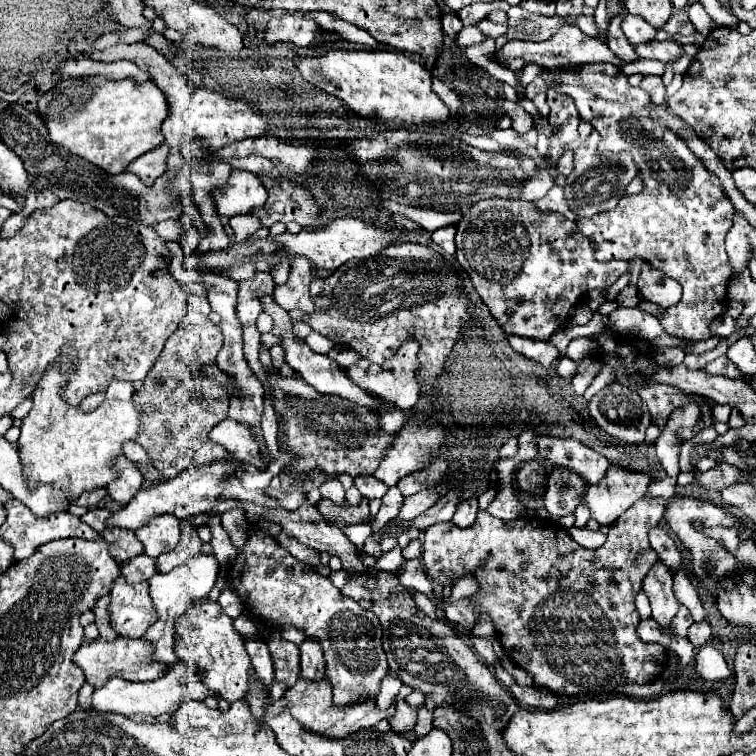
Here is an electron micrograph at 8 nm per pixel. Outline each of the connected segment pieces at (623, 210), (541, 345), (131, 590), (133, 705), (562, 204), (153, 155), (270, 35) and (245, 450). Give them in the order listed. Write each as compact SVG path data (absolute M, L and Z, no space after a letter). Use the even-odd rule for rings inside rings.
M598 62L598 64L584 64L584 66L580 66L580 68L574 70L574 72L572 72L572 70L544 70L544 72L540 72L540 78L542 78L550 88L560 90L560 94L568 94L568 96L574 98L576 108L580 110L582 120L590 122L592 128L598 130L600 136L602 136L602 144L598 146L598 152L600 152L600 154L618 154L618 152L622 152L622 150L630 150L632 156L634 156L634 162L636 162L638 168L640 168L640 178L642 178L644 184L646 184L644 192L634 194L634 196L624 196L624 202L620 200L614 210L608 210L608 212L602 212L602 214L594 214L594 216L590 216L590 218L580 218L580 220L578 220L578 230L580 230L584 236L588 236L588 238L592 238L592 240L596 242L596 260L612 260L612 258L616 258L616 260L630 260L630 258L640 257L649 264L652 264L654 268L660 268L666 276L672 276L674 280L682 284L684 294L682 294L682 298L678 304L666 308L664 314L660 314L660 316L656 316L656 318L660 320L662 328L664 328L668 334L672 334L672 336L680 336L680 338L686 338L686 340L708 340L708 338L712 336L712 334L710 334L710 324L724 312L726 288L728 288L728 282L730 282L730 260L728 260L728 254L726 254L726 250L724 250L724 236L726 236L726 232L728 232L730 226L732 226L734 206L732 206L730 198L722 192L722 186L716 182L718 178L704 168L704 164L688 150L688 146L686 146L672 130L668 130L666 126L660 126L654 118L650 118L650 96L648 96L642 88L630 86L628 76L626 76L618 66Z
M508 336L508 342L516 352L520 352L528 360L534 360L542 366L552 366L558 358L558 350L550 342L522 338L522 336Z
M118 576L110 590L108 604L110 624L120 636L140 639L156 622L156 612L148 596L148 582L128 584L124 576Z
M176 662L172 668L166 670L166 674L162 674L158 680L152 682L128 682L122 678L110 678L104 686L96 688L90 696L90 710L94 712L116 712L122 716L136 716L136 714L144 714L144 716L160 716L160 714L174 714L178 710L178 706L182 706L182 702L192 700L204 700L212 696L212 692L202 686L200 678L198 678L198 670L194 670L194 666L186 666L186 662ZM188 676L188 686L182 686L180 680Z
M554 186L544 198L540 198L540 200L536 200L536 206L540 208L540 210L554 210L554 212L560 212L560 214L564 214L568 220L572 220L572 222L576 222L578 220L578 216L570 210L570 206L566 206L566 196L564 196L564 190L560 188L560 186Z
M160 144L158 148L142 154L136 160L132 160L128 164L128 170L132 174L136 174L140 180L152 184L158 176L162 176L166 172L166 158L168 158L168 146Z
M272 12L272 20L266 26L266 42L292 42L296 46L310 46L318 36L318 22L310 14L302 12Z
M226 418L218 426L210 430L210 440L224 446L238 462L250 462L258 470L266 470L270 462L262 462L258 440L254 440L254 432L250 426L242 426L242 422L234 422Z

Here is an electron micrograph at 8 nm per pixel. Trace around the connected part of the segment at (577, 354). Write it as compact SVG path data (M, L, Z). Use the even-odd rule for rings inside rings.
M578 338L578 340L572 340L572 342L568 344L566 354L568 354L574 362L580 362L580 360L588 358L596 348L598 348L598 342L596 342L596 340L592 340L592 338Z

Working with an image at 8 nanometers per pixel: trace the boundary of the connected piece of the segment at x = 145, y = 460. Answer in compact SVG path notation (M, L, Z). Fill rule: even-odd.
M128 442L128 444L124 444L124 446L126 446L126 448L124 448L124 454L126 454L128 460L132 460L134 464L140 464L140 466L154 466L154 464L150 462L150 458L148 458L148 452L146 452L140 444Z

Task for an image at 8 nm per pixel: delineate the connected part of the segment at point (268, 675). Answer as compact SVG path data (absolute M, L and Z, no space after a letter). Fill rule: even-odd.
M248 640L246 652L250 656L252 668L258 674L260 682L264 684L264 688L270 688L274 684L274 664L272 664L272 656L268 652L268 646L262 640Z

